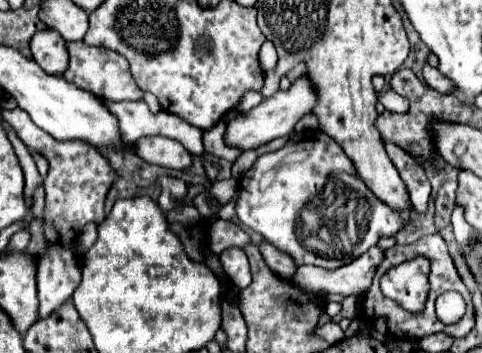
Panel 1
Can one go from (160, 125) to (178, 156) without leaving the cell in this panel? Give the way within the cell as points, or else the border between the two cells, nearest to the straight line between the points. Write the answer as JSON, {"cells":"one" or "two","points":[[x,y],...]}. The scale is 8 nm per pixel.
{"cells":"two","points":[[134,146],[135,142],[139,141],[141,138],[147,136],[161,135],[179,141],[193,156]]}

